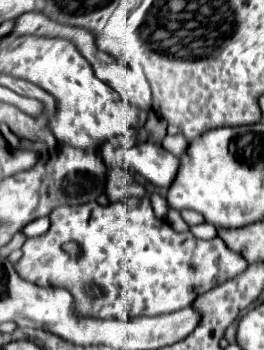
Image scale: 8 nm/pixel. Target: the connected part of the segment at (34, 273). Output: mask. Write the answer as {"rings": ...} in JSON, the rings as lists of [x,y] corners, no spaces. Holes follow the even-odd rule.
{"rings":[[[142,198],[142,200],[120,200],[120,202],[112,202],[112,204],[108,204],[108,206],[100,206],[98,202],[88,202],[88,204],[80,204],[80,206],[60,206],[60,208],[52,210],[50,220],[52,220],[52,226],[50,226],[50,230],[48,230],[46,234],[36,236],[36,238],[28,238],[28,240],[24,242],[24,246],[22,246],[24,256],[22,256],[22,260],[16,264],[16,270],[20,272],[20,276],[28,278],[28,280],[34,282],[34,284],[68,288],[68,290],[76,296],[76,302],[80,304],[80,312],[88,312],[88,316],[96,316],[96,318],[118,318],[118,320],[128,320],[128,318],[131,318],[129,320],[132,320],[132,316],[158,316],[158,314],[176,312],[176,310],[180,310],[180,308],[190,306],[192,300],[194,300],[198,294],[202,294],[202,292],[206,292],[206,290],[210,290],[210,288],[214,288],[214,286],[218,286],[218,284],[222,284],[222,282],[226,282],[226,280],[230,280],[230,278],[234,278],[234,276],[240,276],[240,274],[246,272],[246,268],[248,268],[248,262],[244,260],[244,256],[240,256],[240,254],[236,254],[234,250],[230,250],[230,248],[224,244],[222,238],[200,240],[200,238],[196,238],[192,232],[176,232],[166,220],[160,220],[160,218],[154,216],[154,210],[152,210],[148,198]],[[68,242],[76,242],[82,252],[80,252],[78,256],[68,254],[68,252],[62,248],[62,246],[68,244]],[[90,284],[96,286],[96,288],[100,288],[100,296],[92,298],[92,302],[80,302],[80,286],[90,286]]]}

